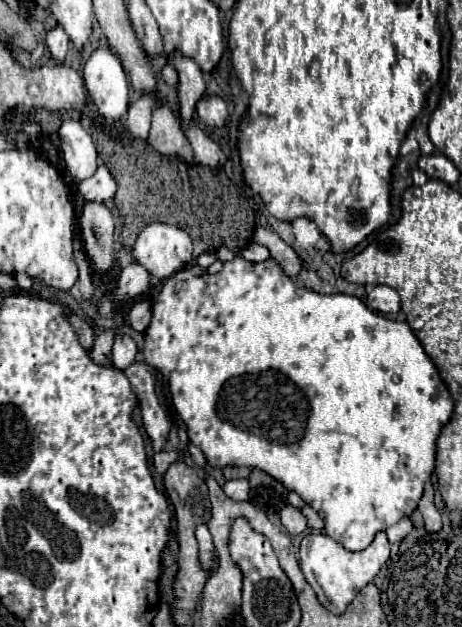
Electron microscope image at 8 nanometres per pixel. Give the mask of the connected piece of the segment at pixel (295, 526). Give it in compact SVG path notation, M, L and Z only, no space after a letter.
M286 505L286 507L280 509L280 521L282 521L284 529L286 529L290 535L300 535L300 533L306 529L306 519L304 519L304 515L302 515L298 509L290 507L290 505Z

